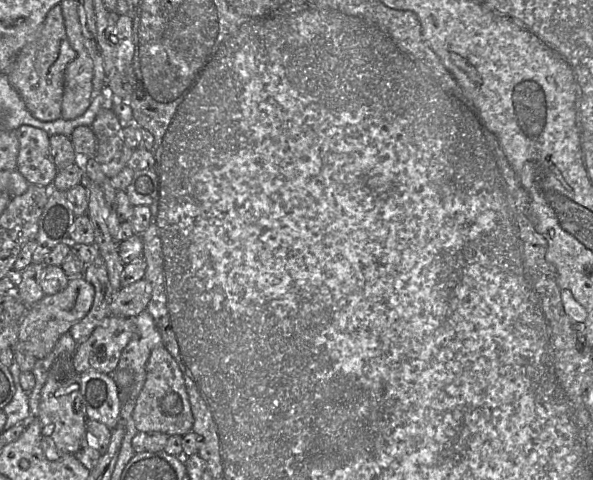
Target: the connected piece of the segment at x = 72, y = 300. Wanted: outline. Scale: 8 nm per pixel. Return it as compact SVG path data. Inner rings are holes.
M84 277L71 279L68 286L54 295L46 295L29 307L19 323L18 343L24 345L37 360L47 357L58 340L80 322L90 311L94 301L94 288Z

